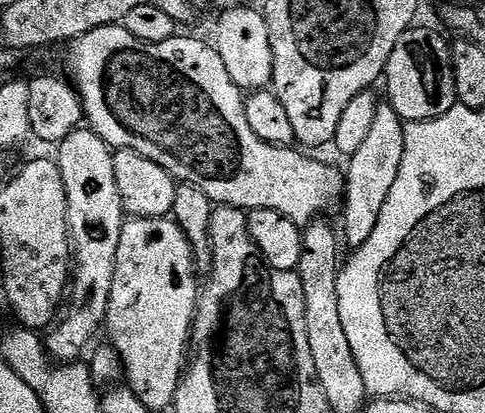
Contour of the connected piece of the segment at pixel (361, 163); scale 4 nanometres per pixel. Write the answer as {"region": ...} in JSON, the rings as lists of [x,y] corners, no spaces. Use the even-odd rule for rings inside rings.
{"region":[[[389,101],[379,102],[376,109],[376,118],[372,129],[366,139],[356,149],[354,155],[349,156],[347,167],[344,167],[346,189],[344,192],[344,204],[342,210],[342,227],[340,223],[340,235],[350,249],[357,249],[372,237],[372,229],[376,229],[376,221],[380,221],[380,213],[384,213],[384,201],[388,201],[388,193],[392,193],[392,185],[396,185],[396,177],[400,173],[400,161],[404,161],[404,133],[406,132],[404,121],[399,117],[394,104]]]}

